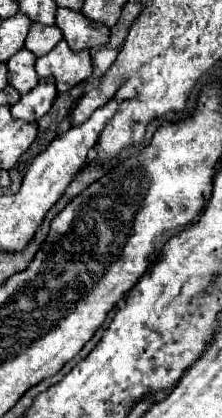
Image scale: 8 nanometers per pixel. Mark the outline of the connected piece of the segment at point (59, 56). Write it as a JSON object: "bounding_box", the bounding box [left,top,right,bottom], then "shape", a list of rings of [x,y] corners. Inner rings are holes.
{"bounding_box":[36,41,92,93],"shape":[[[60,41],[50,53],[36,59],[38,77],[48,77],[48,67],[56,79],[56,89],[64,93],[92,75],[92,57],[88,49],[76,53],[70,51],[66,41]]]}

